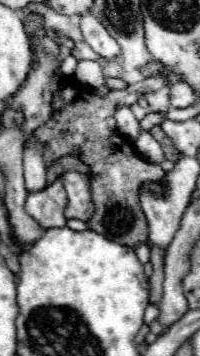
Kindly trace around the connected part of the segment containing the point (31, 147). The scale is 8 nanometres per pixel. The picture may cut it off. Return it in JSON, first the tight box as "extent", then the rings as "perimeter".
{"extent":[24,137,46,191],"perimeter":[[[34,137],[26,141],[24,149],[24,179],[28,191],[40,191],[46,187],[46,165],[42,161],[42,147]]]}

